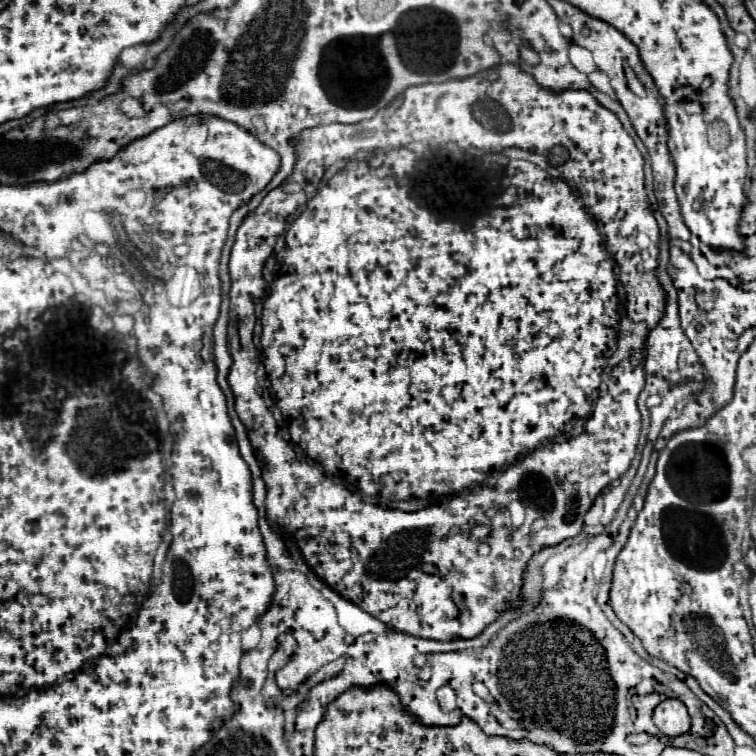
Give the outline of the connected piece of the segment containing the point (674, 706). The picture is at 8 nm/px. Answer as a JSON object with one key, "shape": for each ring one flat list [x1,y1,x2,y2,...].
{"shape":[[666,699,654,709,654,723,664,735,678,737,690,729,690,715,680,699]]}

